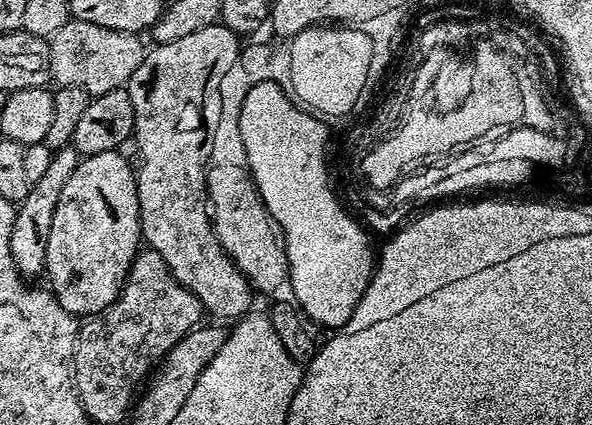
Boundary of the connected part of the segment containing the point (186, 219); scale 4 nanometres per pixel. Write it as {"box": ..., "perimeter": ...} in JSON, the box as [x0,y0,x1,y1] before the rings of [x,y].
{"box":[127,22,252,321],"perimeter":[[[217,22],[197,33],[189,33],[177,41],[160,43],[152,46],[144,54],[141,65],[127,82],[129,101],[133,101],[135,133],[140,153],[138,158],[143,164],[137,167],[139,185],[139,229],[141,239],[150,250],[165,257],[165,265],[177,277],[189,293],[201,301],[208,316],[216,315],[216,320],[238,321],[252,310],[251,282],[237,269],[234,261],[225,253],[221,241],[215,236],[209,214],[207,198],[207,165],[210,161],[207,153],[210,150],[212,130],[215,128],[216,116],[221,108],[221,81],[233,64],[239,61],[241,50],[240,36],[230,31],[223,23]]]}

